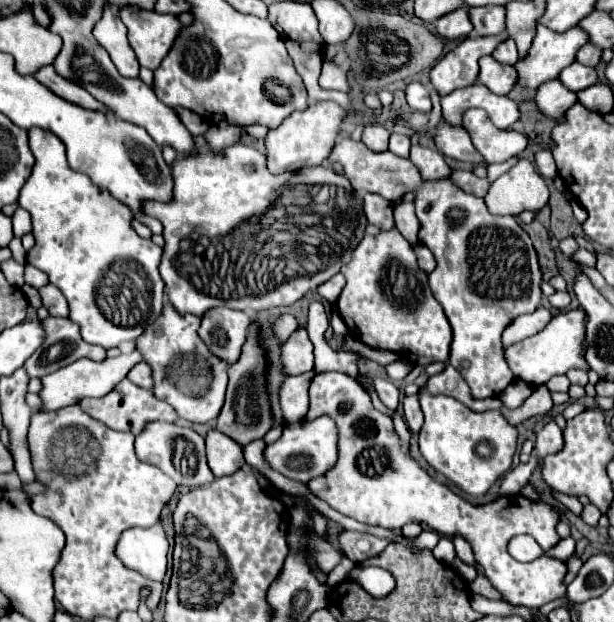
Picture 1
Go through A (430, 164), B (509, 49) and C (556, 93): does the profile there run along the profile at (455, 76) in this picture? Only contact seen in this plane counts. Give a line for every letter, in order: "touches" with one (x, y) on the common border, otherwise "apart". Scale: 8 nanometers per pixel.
A: apart
B: touches (499, 43)
C: apart

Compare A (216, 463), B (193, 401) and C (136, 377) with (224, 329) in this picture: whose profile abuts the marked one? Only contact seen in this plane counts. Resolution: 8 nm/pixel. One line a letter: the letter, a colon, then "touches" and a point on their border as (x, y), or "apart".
A: apart
B: touches (207, 345)
C: apart

